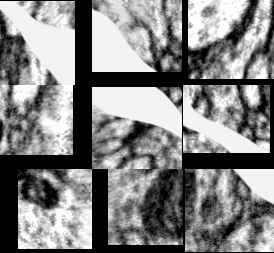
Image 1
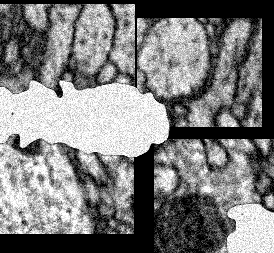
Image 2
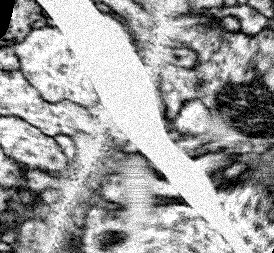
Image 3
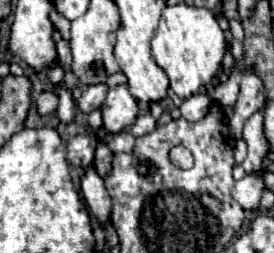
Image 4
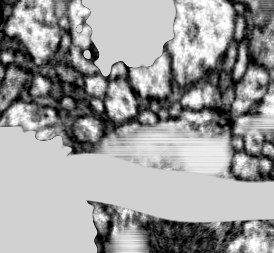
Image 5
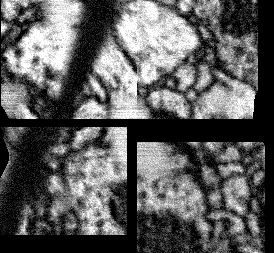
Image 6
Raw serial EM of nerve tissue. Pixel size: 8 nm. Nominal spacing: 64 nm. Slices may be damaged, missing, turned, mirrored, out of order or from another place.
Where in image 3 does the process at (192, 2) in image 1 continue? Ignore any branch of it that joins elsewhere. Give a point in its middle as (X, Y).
(56, 65)

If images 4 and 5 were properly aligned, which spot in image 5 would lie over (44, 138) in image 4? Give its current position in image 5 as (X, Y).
(42, 112)

